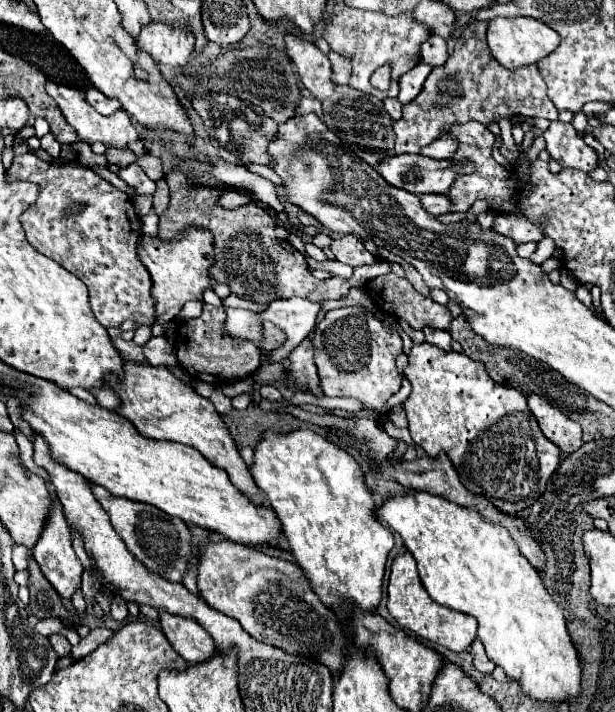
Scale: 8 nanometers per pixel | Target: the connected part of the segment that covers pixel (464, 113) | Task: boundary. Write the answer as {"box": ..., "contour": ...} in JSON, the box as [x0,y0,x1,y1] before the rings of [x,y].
{"box":[390,21,558,155],"contour":[[[477,21],[462,29],[462,39],[456,41],[452,57],[440,67],[434,67],[428,75],[424,89],[402,107],[400,121],[394,123],[396,145],[390,155],[400,153],[418,153],[422,147],[430,145],[442,135],[444,125],[452,123],[492,123],[496,115],[500,117],[544,117],[550,121],[558,119],[558,111],[546,97],[546,83],[540,77],[536,65],[524,65],[518,69],[502,67],[492,55],[486,40],[488,22]]]}

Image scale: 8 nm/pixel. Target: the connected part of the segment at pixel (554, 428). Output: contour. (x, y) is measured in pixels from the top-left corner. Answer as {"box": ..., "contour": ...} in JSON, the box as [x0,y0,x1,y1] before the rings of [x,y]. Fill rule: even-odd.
{"box":[528,395,582,455],"contour":[[[530,395],[528,397],[530,411],[534,413],[538,427],[554,445],[558,445],[562,455],[570,455],[582,447],[582,427],[580,423],[568,419],[560,409],[550,405],[544,397]]]}

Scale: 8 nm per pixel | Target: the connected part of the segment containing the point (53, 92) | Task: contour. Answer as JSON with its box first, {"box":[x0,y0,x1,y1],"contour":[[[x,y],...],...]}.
{"box":[46,81,138,149],"contour":[[[48,81],[46,83],[46,93],[58,103],[64,119],[74,127],[74,131],[78,133],[78,137],[82,141],[88,141],[88,143],[104,143],[106,147],[118,147],[118,149],[126,149],[128,143],[136,141],[138,139],[138,133],[134,129],[134,125],[130,123],[128,119],[128,113],[126,111],[116,111],[108,117],[100,115],[88,101],[86,101],[86,93],[82,89],[74,89],[74,87],[66,87],[66,85],[58,85],[54,81]]]}

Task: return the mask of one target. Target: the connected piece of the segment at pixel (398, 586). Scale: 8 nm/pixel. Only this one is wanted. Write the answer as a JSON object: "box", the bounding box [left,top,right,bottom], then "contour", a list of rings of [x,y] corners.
{"box":[388,553,476,653],"contour":[[[410,553],[398,555],[392,563],[392,573],[390,573],[390,583],[388,583],[388,611],[398,621],[400,627],[412,631],[414,635],[422,639],[428,639],[450,651],[456,651],[456,653],[468,649],[470,643],[476,639],[476,619],[474,617],[468,617],[450,607],[438,605],[436,601],[428,597],[428,593],[424,591],[420,583],[416,561]]]}

